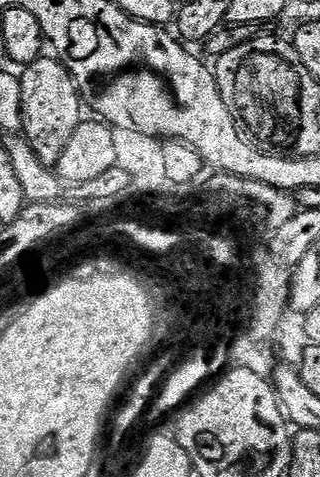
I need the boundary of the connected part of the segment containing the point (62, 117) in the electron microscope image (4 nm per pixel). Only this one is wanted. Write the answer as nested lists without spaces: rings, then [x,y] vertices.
[[[40,55],[32,65],[26,66],[22,70],[19,82],[22,136],[27,139],[29,147],[33,149],[41,163],[48,167],[58,166],[69,139],[73,139],[73,131],[77,131],[81,124],[81,116],[79,117],[81,90],[62,61],[51,55]]]

